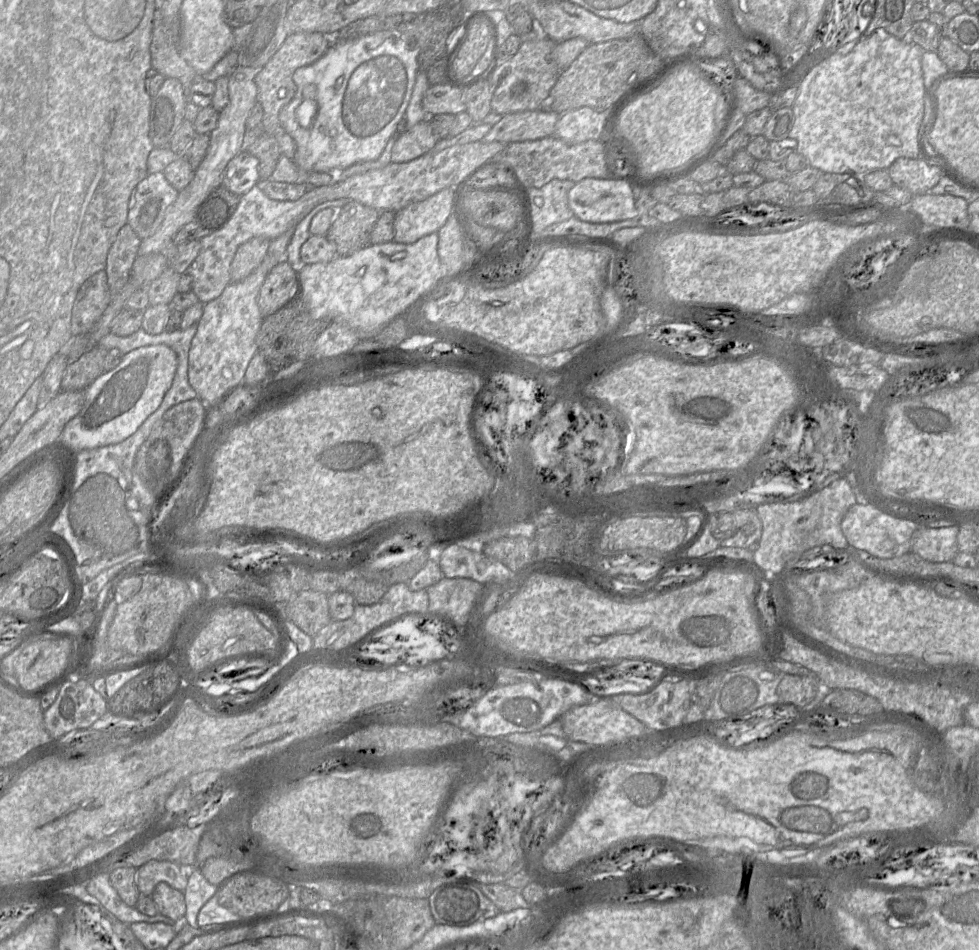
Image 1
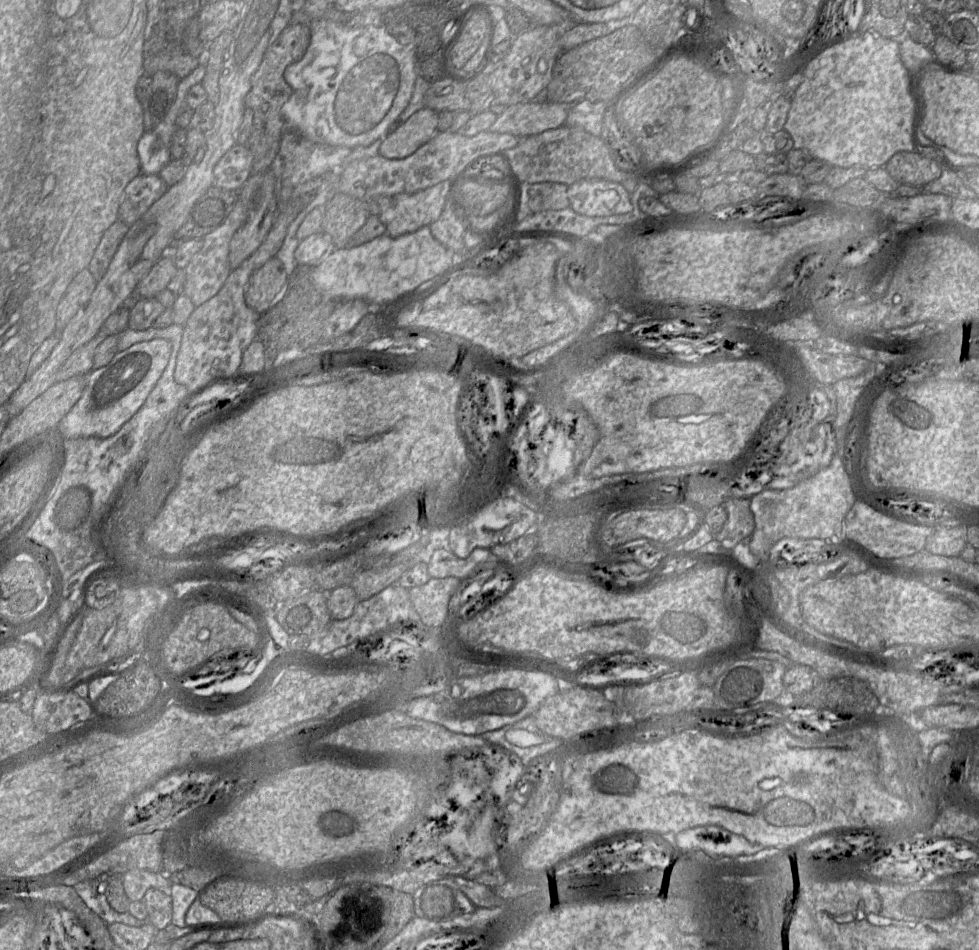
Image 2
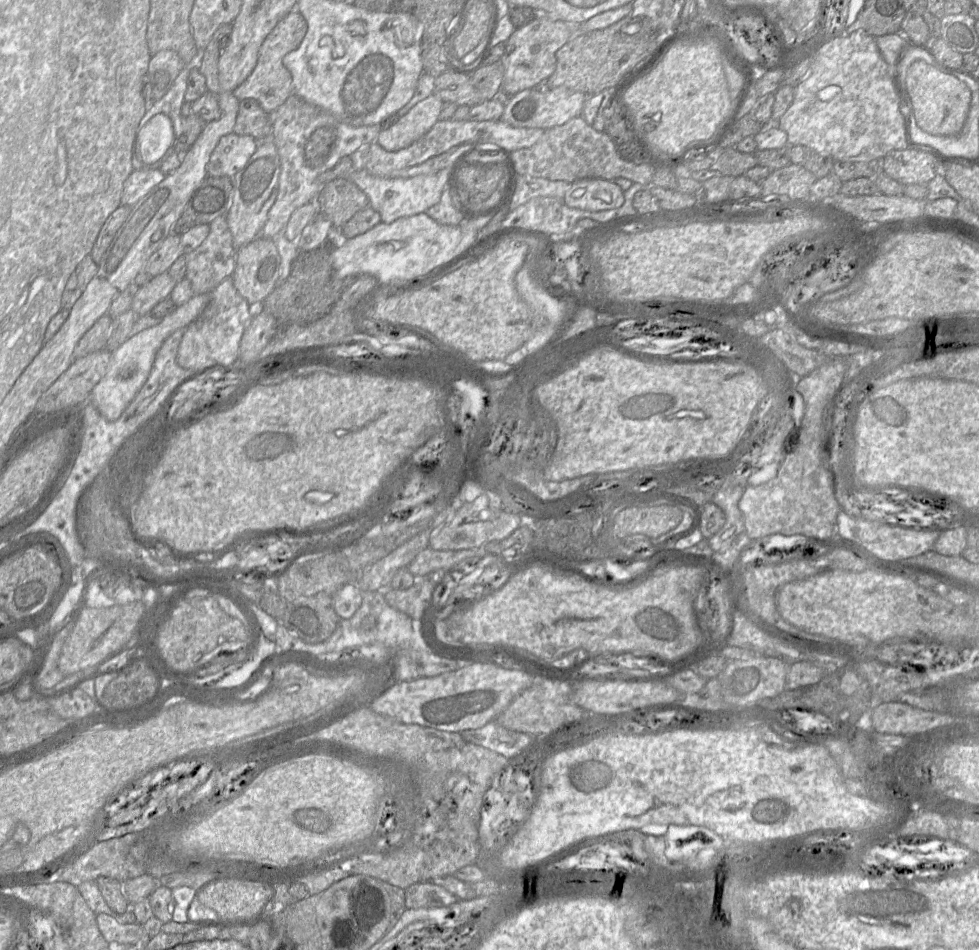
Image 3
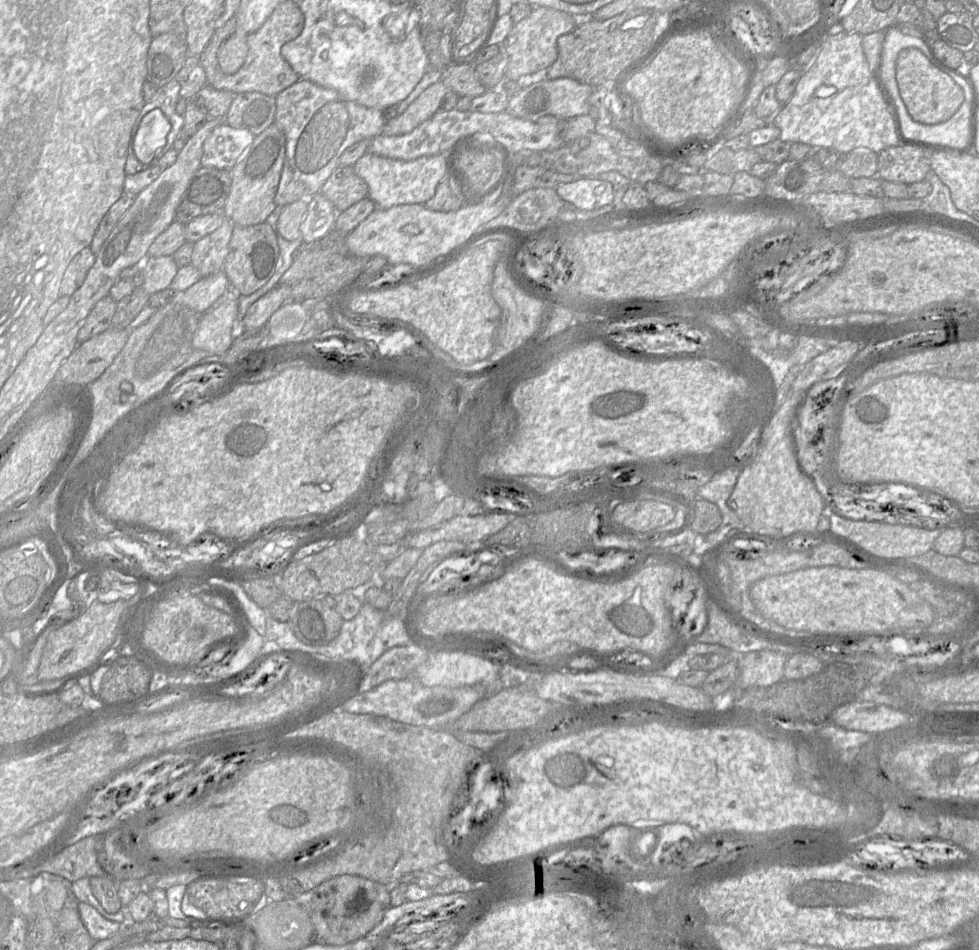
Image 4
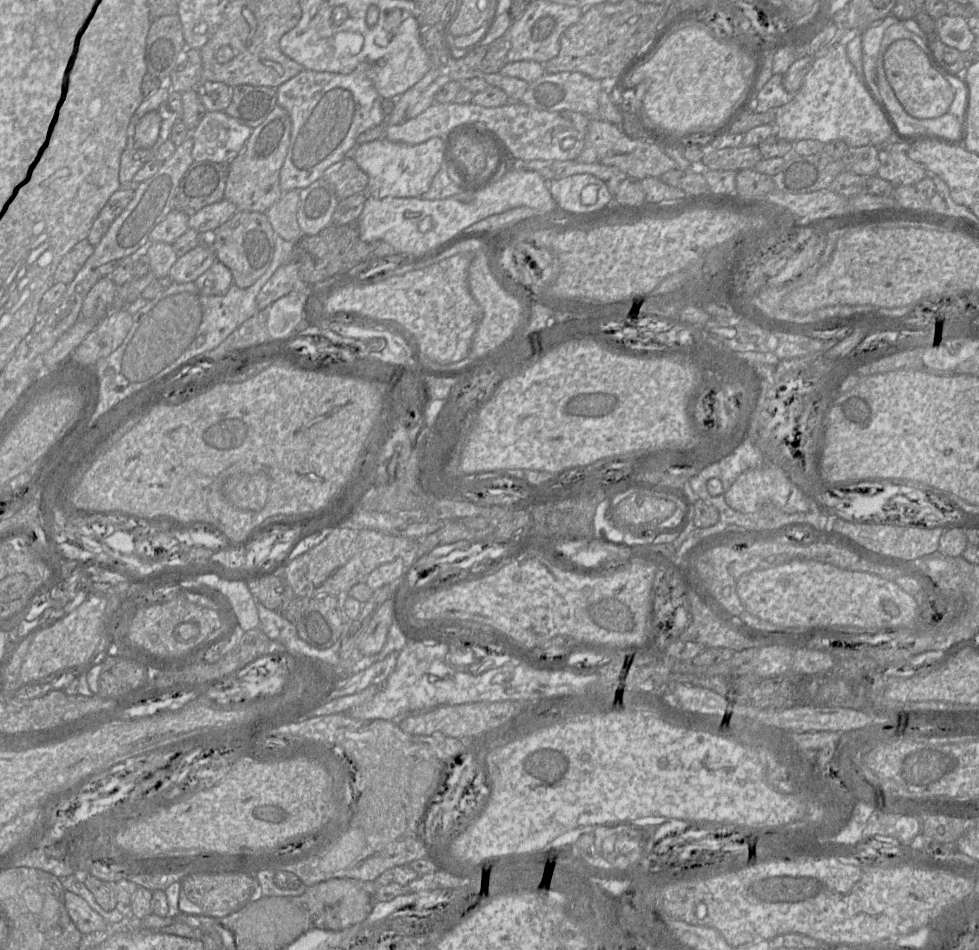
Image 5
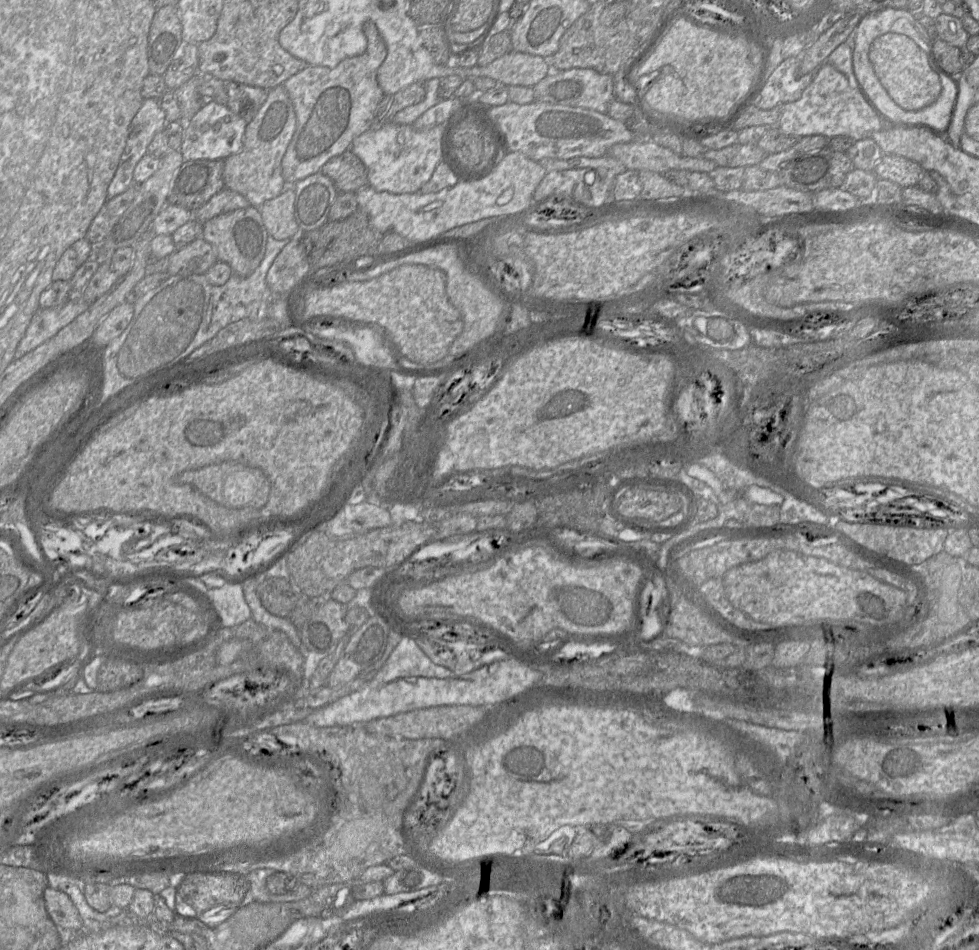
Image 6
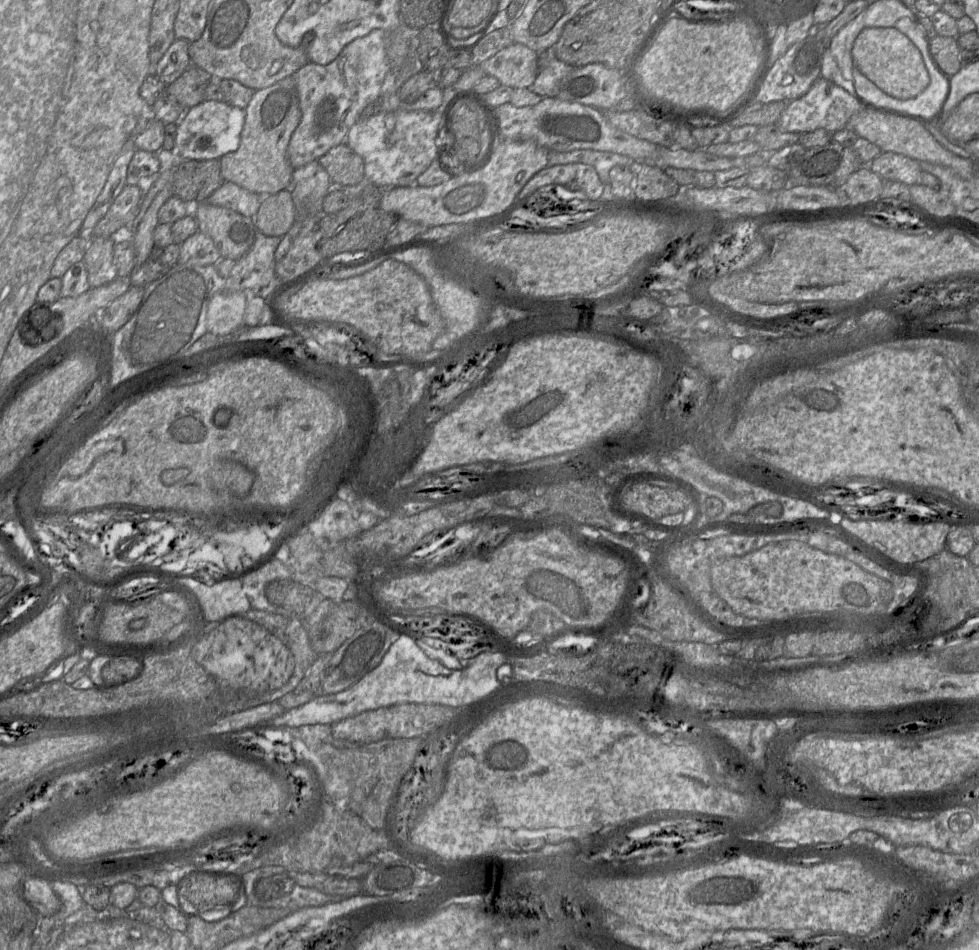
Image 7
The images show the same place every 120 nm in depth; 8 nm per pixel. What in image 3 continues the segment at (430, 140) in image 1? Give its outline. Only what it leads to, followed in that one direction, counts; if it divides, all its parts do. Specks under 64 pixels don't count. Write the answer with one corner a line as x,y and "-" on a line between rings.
434,93
418,102
388,128
383,128
375,140
386,151
394,152
419,140
439,120
443,101

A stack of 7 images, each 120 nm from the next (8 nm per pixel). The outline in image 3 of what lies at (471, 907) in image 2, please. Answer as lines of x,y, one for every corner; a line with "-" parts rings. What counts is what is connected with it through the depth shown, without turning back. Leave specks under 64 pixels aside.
431,881
414,883
405,889
407,909
449,906
456,901
455,895

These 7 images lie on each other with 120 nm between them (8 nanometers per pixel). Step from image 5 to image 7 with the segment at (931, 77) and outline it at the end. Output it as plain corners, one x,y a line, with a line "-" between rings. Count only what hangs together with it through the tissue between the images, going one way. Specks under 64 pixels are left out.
865,27
856,37
851,52
854,66
893,98
912,99
922,93
930,83
921,52
895,27

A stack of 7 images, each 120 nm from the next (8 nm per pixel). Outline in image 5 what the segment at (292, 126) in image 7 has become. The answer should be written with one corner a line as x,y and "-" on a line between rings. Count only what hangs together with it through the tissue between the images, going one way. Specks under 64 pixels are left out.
276,105
267,118
252,129
242,152
228,163
224,199
235,204
241,211
266,213
283,194
280,187
280,169
290,145
290,134
290,116
284,108

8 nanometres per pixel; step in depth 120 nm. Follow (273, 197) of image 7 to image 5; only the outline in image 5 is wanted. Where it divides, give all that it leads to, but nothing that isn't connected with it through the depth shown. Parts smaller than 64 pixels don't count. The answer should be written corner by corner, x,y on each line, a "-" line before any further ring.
291,190
283,193
265,213
275,234
285,241
295,242
303,236
297,222
298,204
299,190

